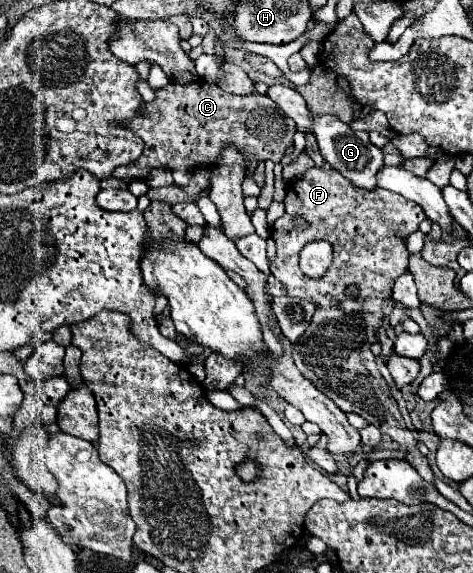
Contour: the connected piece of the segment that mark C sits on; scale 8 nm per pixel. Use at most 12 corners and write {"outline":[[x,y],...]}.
{"outline":[[169,83],[127,127],[121,181],[215,165],[279,163],[297,131],[267,95]]}

